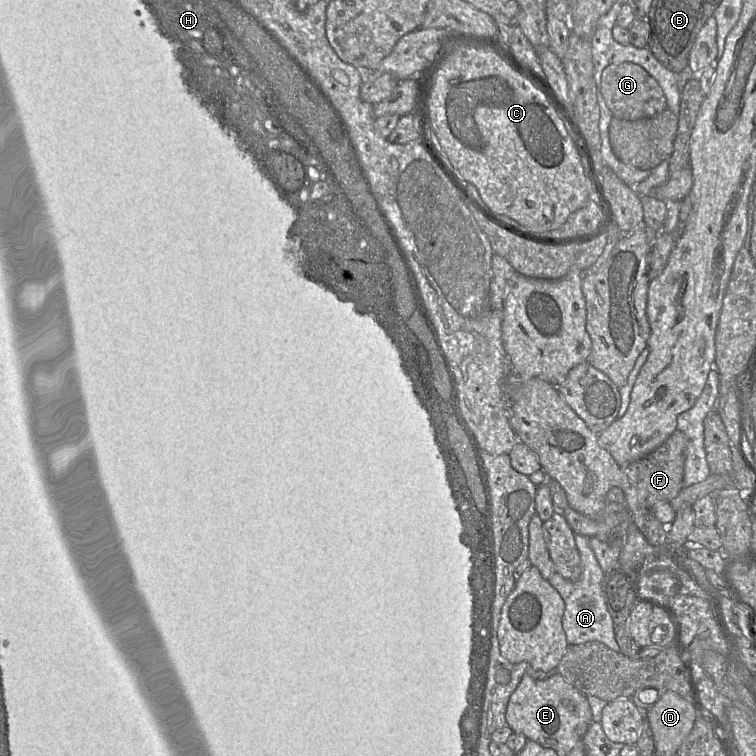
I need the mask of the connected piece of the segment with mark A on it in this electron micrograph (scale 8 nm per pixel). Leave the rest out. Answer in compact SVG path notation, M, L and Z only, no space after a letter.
M574 534L574 536L583 565L583 574L581 579L577 582L570 582L563 578L559 573L554 573L554 575L548 580L559 592L565 602L565 612L562 623L567 641L569 646L597 641L603 643L611 650L620 653L620 648L615 640L613 620L608 612L604 599L604 572L589 545L588 538L590 537L585 537L580 534Z

